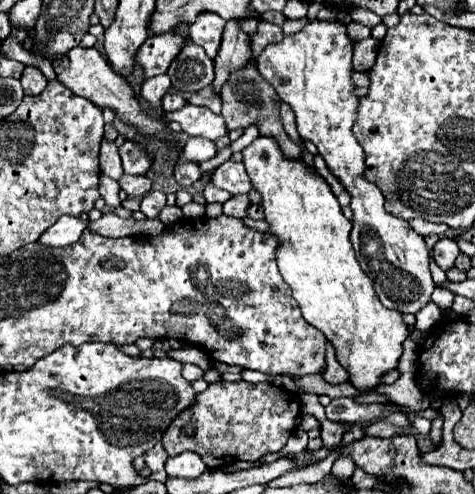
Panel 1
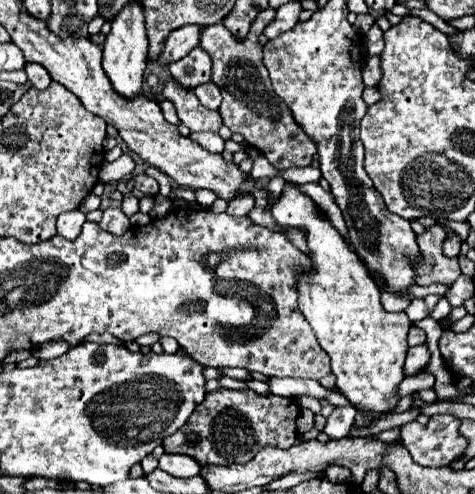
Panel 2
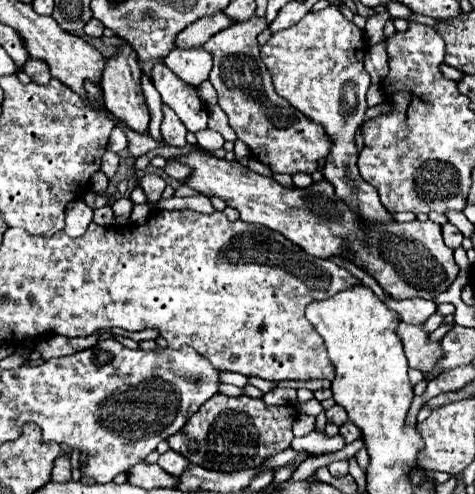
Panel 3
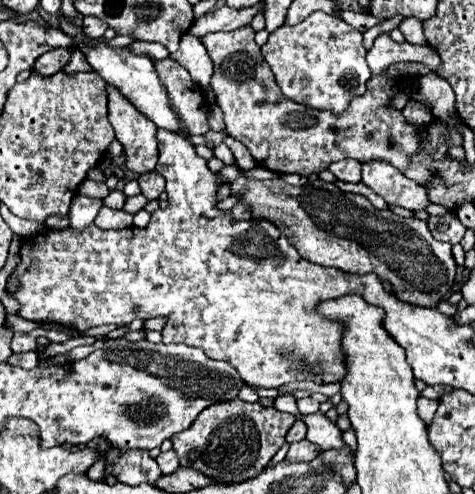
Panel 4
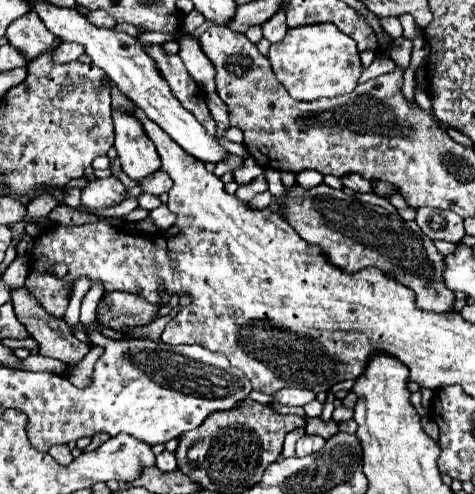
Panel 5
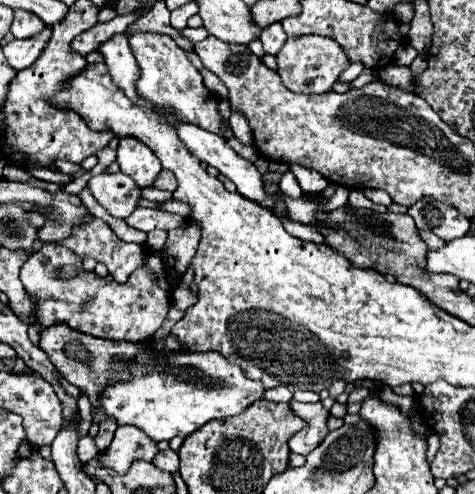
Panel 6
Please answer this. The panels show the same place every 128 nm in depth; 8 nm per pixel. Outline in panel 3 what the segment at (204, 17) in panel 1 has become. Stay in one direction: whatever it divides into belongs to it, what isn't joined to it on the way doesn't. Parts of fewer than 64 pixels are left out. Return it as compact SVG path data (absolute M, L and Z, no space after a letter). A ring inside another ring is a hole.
M254 16L214 34L204 44L204 48L214 56L214 66L208 80L218 92L218 104L230 118L232 130L250 146L256 160L266 164L274 174L312 174L318 168L318 160L326 158L330 152L330 138L324 134L320 124L304 118L282 96L276 94L268 68L260 58L256 40L266 28L266 18Z

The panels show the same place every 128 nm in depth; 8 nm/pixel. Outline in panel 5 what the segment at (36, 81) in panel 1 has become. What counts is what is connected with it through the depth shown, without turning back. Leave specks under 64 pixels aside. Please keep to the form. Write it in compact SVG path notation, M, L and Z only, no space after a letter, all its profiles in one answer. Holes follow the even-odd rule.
M62 42L54 52L52 58L56 60L56 64L68 64L78 60L78 56L84 54L84 48L80 44L72 44L72 42Z

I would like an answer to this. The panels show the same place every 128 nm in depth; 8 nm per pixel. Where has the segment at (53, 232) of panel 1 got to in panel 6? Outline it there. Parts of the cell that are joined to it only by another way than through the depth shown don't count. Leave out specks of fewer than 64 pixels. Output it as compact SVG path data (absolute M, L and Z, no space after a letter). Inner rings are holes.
M104 172L90 178L88 190L114 218L128 218L136 210L136 200L140 198L140 188L130 176L122 172Z

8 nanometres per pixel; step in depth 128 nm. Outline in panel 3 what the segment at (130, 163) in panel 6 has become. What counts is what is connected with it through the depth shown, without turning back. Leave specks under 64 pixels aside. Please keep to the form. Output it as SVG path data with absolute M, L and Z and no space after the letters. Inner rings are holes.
M124 42L118 46L118 52L106 60L106 68L102 74L102 90L104 90L104 104L116 118L126 122L136 132L146 132L148 122L150 122L150 112L148 112L148 106L142 96L140 74L142 74L142 70L138 64L136 50L132 48L132 44Z

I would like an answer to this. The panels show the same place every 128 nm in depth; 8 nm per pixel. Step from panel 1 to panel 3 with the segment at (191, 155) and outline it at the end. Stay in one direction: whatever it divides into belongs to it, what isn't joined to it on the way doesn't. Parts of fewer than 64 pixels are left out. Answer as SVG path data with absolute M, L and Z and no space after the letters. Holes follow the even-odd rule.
M210 128L200 130L200 132L196 134L196 140L198 140L198 144L200 144L204 150L208 150L208 152L214 152L214 150L218 150L218 148L224 146L222 134L218 134L216 130L210 130Z

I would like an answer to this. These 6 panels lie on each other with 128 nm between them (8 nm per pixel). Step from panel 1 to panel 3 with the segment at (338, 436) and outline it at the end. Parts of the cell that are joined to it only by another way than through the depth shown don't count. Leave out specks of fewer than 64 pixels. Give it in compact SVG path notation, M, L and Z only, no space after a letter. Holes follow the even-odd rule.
M334 404L330 410L326 410L326 416L328 416L328 422L332 422L336 426L342 426L344 422L348 422L348 414L338 404Z

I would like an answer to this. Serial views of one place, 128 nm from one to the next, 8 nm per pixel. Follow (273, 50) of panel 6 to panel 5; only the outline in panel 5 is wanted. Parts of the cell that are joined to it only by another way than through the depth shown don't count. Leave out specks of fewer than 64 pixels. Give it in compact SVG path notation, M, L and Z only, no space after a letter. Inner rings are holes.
M286 4L280 6L280 10L276 12L276 16L272 16L270 20L266 20L262 24L262 30L264 30L264 38L270 40L272 44L274 42L280 42L288 30L286 26Z

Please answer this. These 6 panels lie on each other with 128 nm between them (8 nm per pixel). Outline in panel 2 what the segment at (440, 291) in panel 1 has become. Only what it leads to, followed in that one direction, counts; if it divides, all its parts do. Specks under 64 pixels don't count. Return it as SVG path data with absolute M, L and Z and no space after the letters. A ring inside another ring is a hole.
M442 297L438 304L435 306L431 317L435 320L441 321L450 313L452 306L449 304L445 297Z

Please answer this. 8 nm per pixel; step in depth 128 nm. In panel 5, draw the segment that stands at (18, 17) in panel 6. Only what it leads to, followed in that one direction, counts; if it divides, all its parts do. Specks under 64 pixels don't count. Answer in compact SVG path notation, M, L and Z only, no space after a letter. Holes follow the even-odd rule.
M28 12L24 18L14 20L6 30L6 38L12 46L18 48L20 54L24 54L26 62L34 60L44 50L50 50L56 42L56 36L44 28L44 22L40 16L36 16L36 12Z

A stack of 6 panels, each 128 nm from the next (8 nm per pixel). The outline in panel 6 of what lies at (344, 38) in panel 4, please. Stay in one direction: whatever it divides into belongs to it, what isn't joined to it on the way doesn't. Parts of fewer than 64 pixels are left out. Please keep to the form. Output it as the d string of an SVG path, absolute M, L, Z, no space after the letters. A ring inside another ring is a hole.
M304 34L304 36L294 36L284 42L284 48L280 50L280 56L276 56L278 62L278 74L284 82L284 86L296 94L324 94L330 92L332 86L340 80L340 74L352 64L336 44L336 40L326 38L326 36L316 36L316 34Z

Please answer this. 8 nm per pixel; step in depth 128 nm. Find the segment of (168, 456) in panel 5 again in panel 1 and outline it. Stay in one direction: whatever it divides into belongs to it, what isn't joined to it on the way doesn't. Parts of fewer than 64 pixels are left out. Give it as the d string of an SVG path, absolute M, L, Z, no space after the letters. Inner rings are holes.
M184 452L180 456L168 458L166 472L172 478L196 478L206 470L206 464L194 452Z

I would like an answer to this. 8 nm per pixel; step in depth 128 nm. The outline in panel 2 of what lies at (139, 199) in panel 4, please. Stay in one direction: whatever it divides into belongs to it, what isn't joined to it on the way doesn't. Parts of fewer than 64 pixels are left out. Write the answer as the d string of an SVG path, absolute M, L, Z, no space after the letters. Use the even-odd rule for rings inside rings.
M108 208L104 210L100 228L104 228L106 232L112 232L114 236L124 236L124 232L128 232L130 228L130 220L120 208Z

